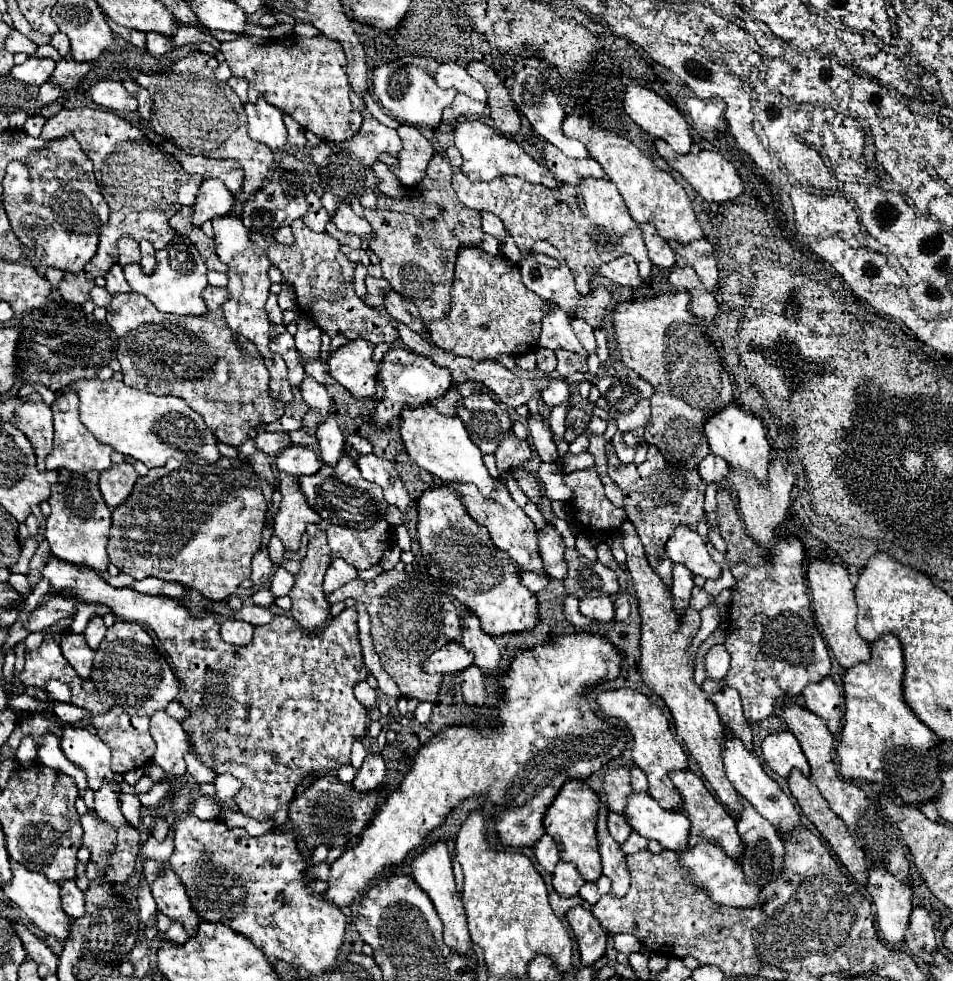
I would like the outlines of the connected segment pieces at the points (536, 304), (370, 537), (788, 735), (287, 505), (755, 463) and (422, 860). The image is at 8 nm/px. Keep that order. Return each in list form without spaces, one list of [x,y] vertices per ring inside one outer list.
[[[463,245],[457,253],[449,315],[439,321],[429,321],[427,329],[439,349],[473,361],[493,359],[501,353],[521,355],[537,351],[537,337],[546,309],[542,298],[521,285],[517,263],[505,255],[489,255],[479,247]]]
[[[377,521],[377,525],[367,531],[355,531],[341,525],[329,525],[327,529],[331,557],[341,557],[359,571],[381,561],[383,551],[391,545],[391,535],[393,531],[387,521]]]
[[[791,731],[767,735],[761,749],[769,769],[779,777],[787,777],[793,767],[799,767],[809,777],[809,763]]]
[[[279,473],[279,491],[283,495],[283,501],[279,513],[275,515],[273,533],[281,539],[285,549],[297,551],[305,527],[309,523],[319,523],[321,517],[307,505],[297,477]]]
[[[731,403],[731,405],[725,405],[721,411],[717,411],[715,415],[711,415],[703,423],[703,429],[705,429],[705,435],[709,439],[711,451],[715,455],[723,457],[731,467],[739,467],[747,473],[753,473],[759,483],[767,481],[767,467],[769,467],[771,447],[769,447],[765,427],[763,427],[761,419],[757,419],[751,413],[745,413],[735,403]]]
[[[437,841],[437,843],[429,845],[425,851],[421,851],[411,861],[411,869],[413,869],[413,873],[411,873],[413,879],[429,895],[429,899],[433,901],[433,905],[435,905],[441,921],[443,921],[443,939],[445,939],[445,945],[449,949],[457,949],[461,953],[473,953],[471,937],[469,937],[469,929],[467,929],[467,917],[465,917],[463,903],[461,903],[459,895],[457,895],[457,889],[455,889],[453,865],[451,865],[451,857],[449,857],[445,841]]]

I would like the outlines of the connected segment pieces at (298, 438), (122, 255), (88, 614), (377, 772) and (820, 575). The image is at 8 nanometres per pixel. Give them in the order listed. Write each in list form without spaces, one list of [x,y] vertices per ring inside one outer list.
[[[295,430],[289,432],[289,437],[294,445],[313,445],[317,443],[317,438],[315,435],[308,435],[303,430]]]
[[[123,235],[117,241],[117,251],[119,251],[119,263],[121,265],[129,265],[129,261],[139,261],[141,259],[139,243],[129,235]]]
[[[80,602],[77,607],[77,615],[73,617],[69,631],[73,631],[73,633],[85,631],[85,625],[89,623],[89,619],[91,619],[93,615],[101,615],[101,617],[103,617],[103,615],[107,615],[107,613],[111,613],[111,609],[105,607],[105,605]]]
[[[367,755],[363,761],[363,767],[357,771],[357,777],[353,779],[353,787],[359,793],[371,793],[381,787],[385,779],[385,761],[381,755]]]
[[[809,559],[807,563],[807,579],[813,595],[813,613],[815,621],[819,623],[823,637],[827,641],[827,647],[833,651],[835,659],[843,669],[849,669],[861,661],[867,661],[871,657],[869,645],[859,637],[855,631],[855,615],[857,615],[857,605],[855,605],[855,595],[853,595],[853,583],[849,579],[849,573],[843,565],[827,563],[821,559]]]

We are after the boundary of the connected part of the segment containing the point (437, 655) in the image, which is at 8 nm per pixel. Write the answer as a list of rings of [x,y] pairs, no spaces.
[[[451,641],[443,649],[437,649],[427,661],[425,669],[427,673],[457,673],[467,669],[473,663],[473,653],[465,651],[461,643]]]

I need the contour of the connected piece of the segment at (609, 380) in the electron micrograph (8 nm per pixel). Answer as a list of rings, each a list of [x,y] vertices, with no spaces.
[[[605,377],[605,379],[599,379],[597,383],[597,389],[601,393],[601,397],[597,399],[597,407],[605,409],[613,419],[617,419],[617,427],[619,431],[615,433],[613,437],[613,445],[615,445],[615,453],[617,457],[623,461],[623,463],[633,463],[633,457],[635,457],[635,451],[645,445],[645,439],[643,439],[643,429],[651,417],[649,413],[649,399],[653,395],[653,387],[643,381],[641,377]]]

